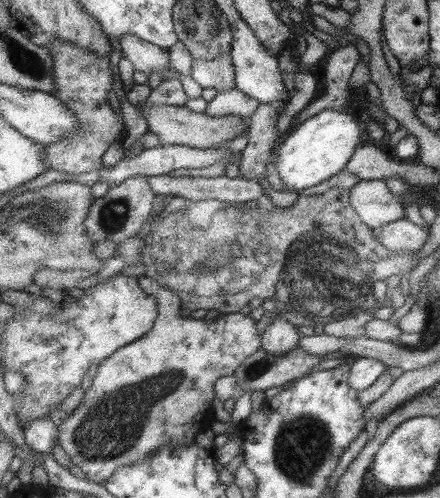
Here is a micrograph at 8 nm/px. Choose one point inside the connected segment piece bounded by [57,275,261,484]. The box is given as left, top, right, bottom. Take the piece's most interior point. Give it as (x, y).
(157, 390)

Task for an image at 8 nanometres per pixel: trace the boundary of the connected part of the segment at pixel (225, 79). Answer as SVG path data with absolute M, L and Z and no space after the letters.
M228 56L213 60L192 59L191 77L201 88L214 88L217 93L235 88L233 66Z

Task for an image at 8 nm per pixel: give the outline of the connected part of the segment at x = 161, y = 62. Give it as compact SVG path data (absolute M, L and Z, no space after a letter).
M131 34L119 36L119 45L122 56L133 65L135 76L141 77L143 81L151 73L159 74L162 79L168 76L166 74L170 68L168 51Z

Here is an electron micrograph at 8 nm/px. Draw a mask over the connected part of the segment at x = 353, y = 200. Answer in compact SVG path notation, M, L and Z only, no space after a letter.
M360 180L348 191L349 204L369 228L379 228L405 218L404 204L395 199L382 180Z

